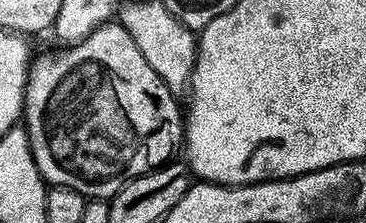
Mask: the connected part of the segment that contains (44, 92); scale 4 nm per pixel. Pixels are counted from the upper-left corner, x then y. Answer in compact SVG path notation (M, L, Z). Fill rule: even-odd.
M118 21L101 24L79 43L51 51L32 62L23 93L22 126L27 129L33 161L44 183L81 193L87 199L110 200L131 179L145 174L151 163L151 134L163 135L163 151L171 155L185 139L185 119L176 92L170 91L141 57L133 37Z

